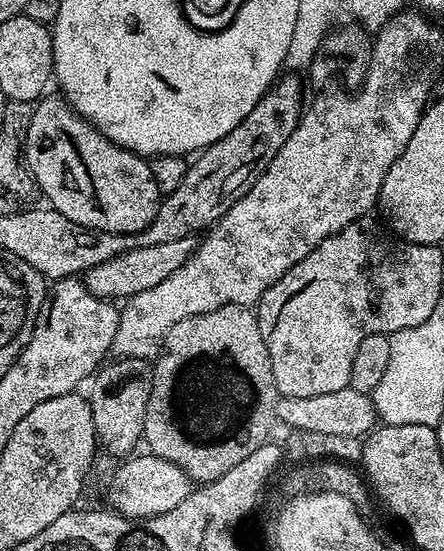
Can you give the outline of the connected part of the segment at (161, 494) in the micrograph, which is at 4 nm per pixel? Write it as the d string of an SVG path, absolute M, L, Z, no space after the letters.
M151 453L140 454L133 454L121 462L124 464L113 477L112 488L108 491L111 510L133 521L143 521L162 513L170 513L170 509L178 509L178 505L182 505L182 501L186 501L194 489L193 480L182 469L178 469L178 465Z

